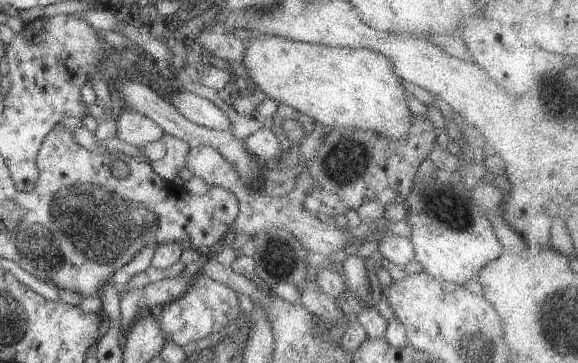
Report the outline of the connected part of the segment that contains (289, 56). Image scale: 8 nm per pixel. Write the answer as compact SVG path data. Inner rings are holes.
M256 34L248 38L241 59L248 79L256 88L279 105L284 104L297 112L308 115L328 128L362 128L399 140L406 135L411 122L411 113L404 99L409 94L400 85L392 64L383 55L364 46L355 48L323 46L297 42L272 34Z

